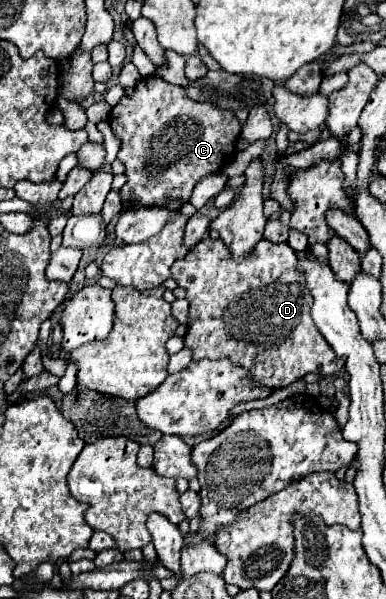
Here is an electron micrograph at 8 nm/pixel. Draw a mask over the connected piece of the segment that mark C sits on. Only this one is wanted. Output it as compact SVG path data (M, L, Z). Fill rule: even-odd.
M145 77L135 85L131 97L123 97L109 113L109 125L113 135L121 141L117 159L125 165L127 183L121 187L121 201L135 201L133 209L163 205L167 199L189 201L195 185L209 175L221 173L237 153L237 139L241 123L233 111L219 111L211 103L199 103L185 97L179 85L167 83L161 77Z

